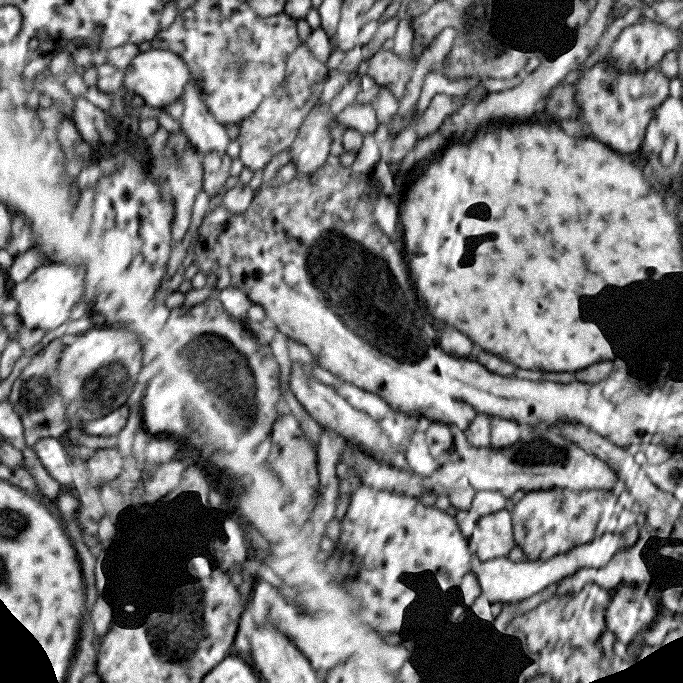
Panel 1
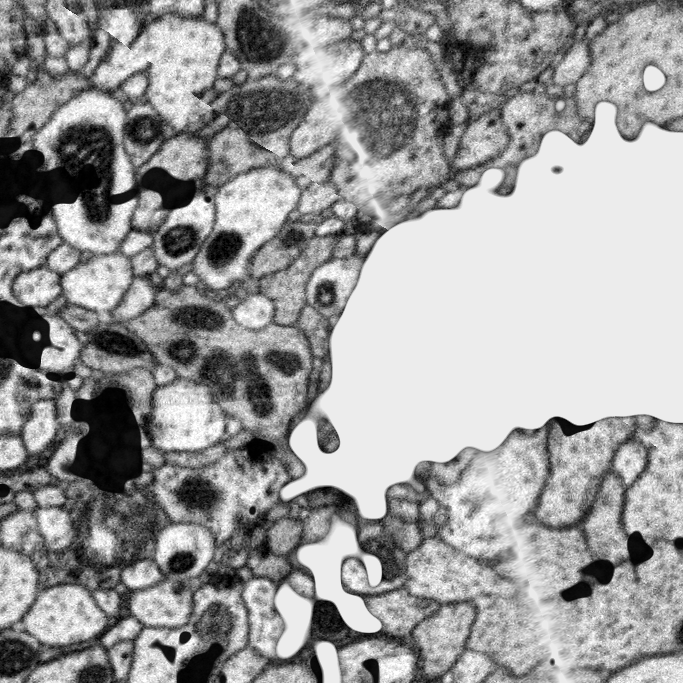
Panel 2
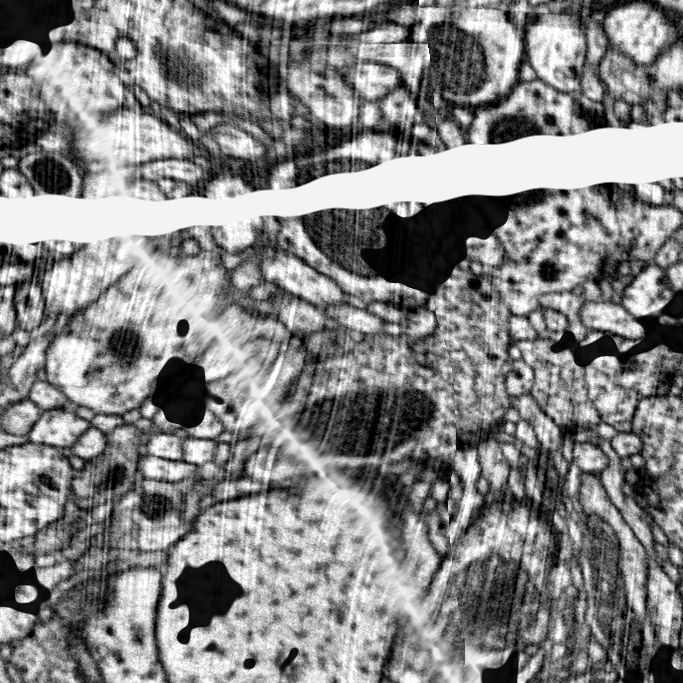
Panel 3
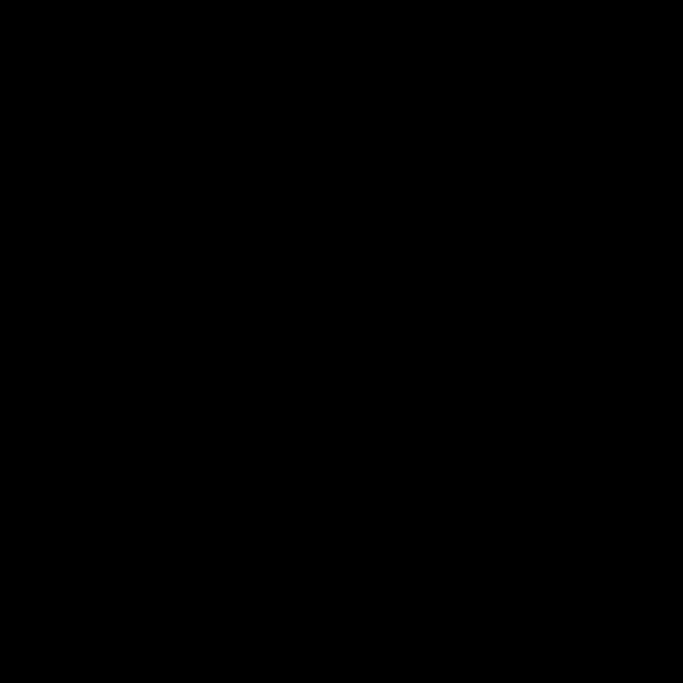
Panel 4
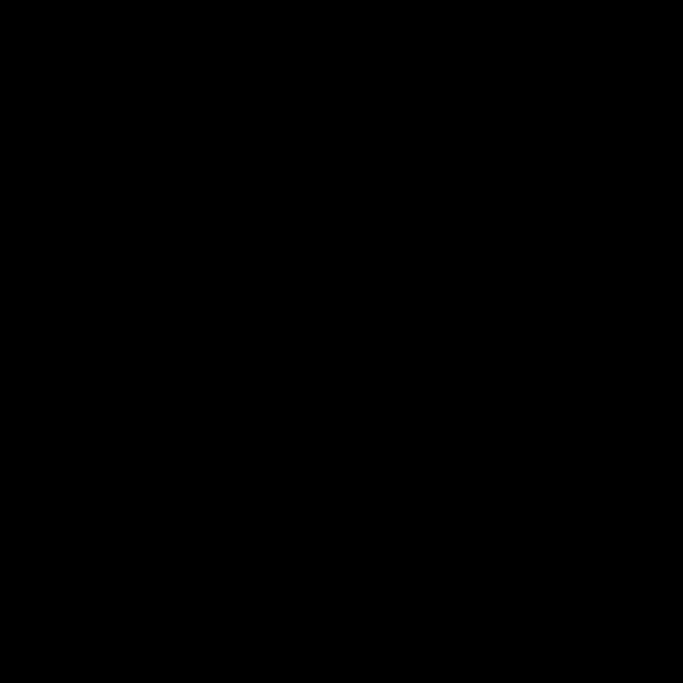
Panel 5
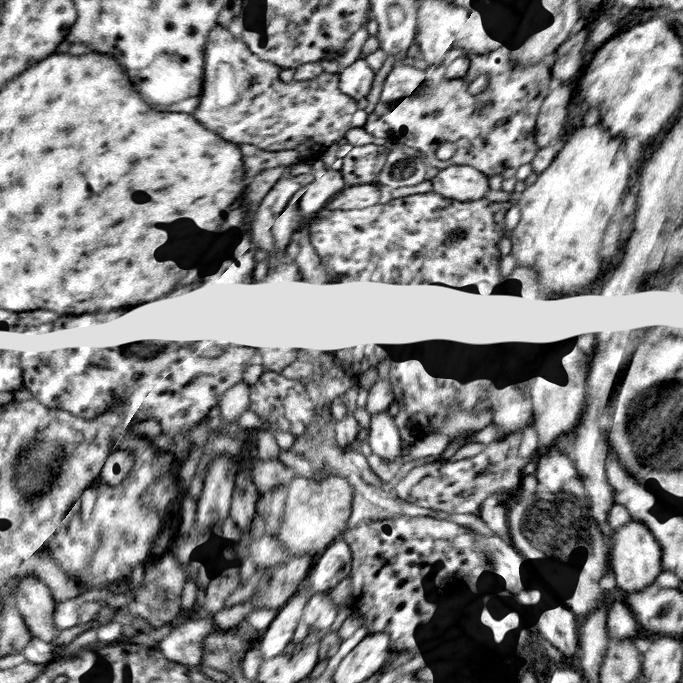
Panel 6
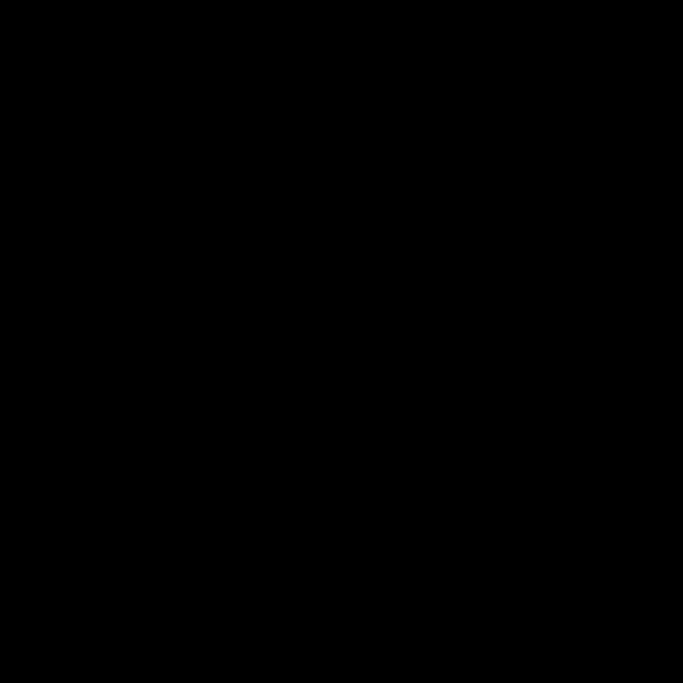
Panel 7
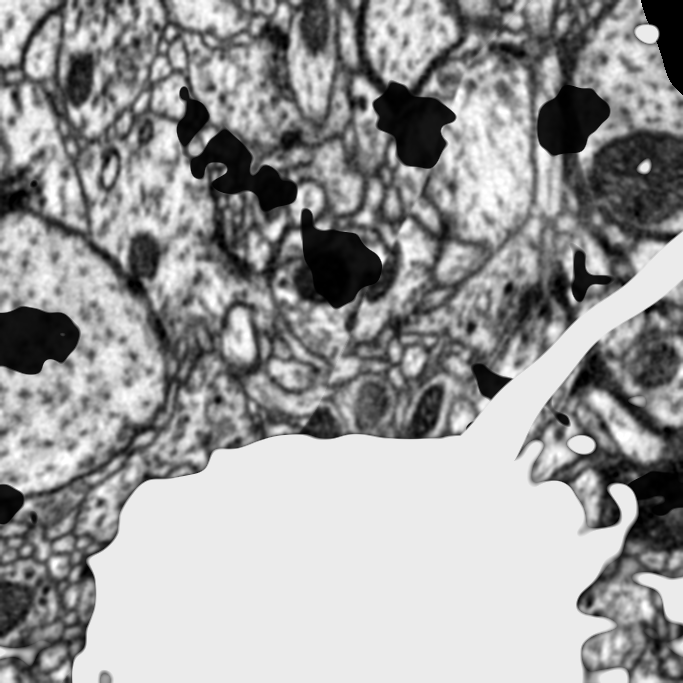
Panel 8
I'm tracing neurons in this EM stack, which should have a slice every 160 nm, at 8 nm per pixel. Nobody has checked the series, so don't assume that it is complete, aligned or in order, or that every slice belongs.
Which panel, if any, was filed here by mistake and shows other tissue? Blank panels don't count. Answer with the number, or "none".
2

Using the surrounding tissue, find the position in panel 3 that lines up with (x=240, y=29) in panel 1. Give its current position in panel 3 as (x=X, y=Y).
(x=646, y=383)

